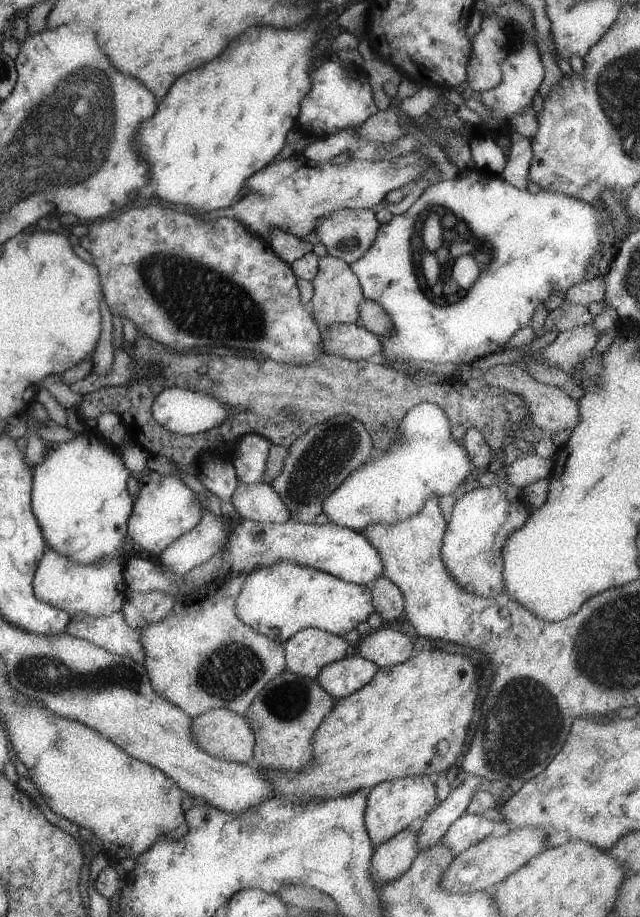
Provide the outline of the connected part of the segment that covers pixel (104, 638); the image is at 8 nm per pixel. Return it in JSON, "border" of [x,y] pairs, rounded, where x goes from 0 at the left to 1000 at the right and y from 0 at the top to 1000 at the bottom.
{"border":[[[188,665],[148,674],[111,672],[100,689],[108,695],[130,697],[173,713],[202,716],[217,724],[225,722],[219,686],[203,684]]]}

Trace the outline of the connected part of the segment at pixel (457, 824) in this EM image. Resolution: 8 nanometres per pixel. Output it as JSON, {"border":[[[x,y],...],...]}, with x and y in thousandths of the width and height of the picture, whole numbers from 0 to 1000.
{"border":[[[722,888],[698,902],[684,918],[713,932],[755,916],[767,905],[770,905],[767,892]]]}

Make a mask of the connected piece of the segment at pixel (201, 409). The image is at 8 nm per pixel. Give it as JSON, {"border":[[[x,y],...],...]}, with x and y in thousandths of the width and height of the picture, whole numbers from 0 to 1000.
{"border":[[[261,423],[242,434],[242,438],[238,441],[238,455],[248,465],[253,465],[264,472],[302,477],[319,473],[330,468],[342,469],[339,465],[348,462],[361,447],[358,442],[350,442],[336,433],[311,425]]]}

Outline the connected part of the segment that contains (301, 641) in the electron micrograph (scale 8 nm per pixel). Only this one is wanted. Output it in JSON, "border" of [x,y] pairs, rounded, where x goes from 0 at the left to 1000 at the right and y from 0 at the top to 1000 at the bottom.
{"border":[[[477,684],[442,700],[442,704],[445,731],[492,740],[503,726],[541,715],[544,703],[530,692],[492,684]]]}

